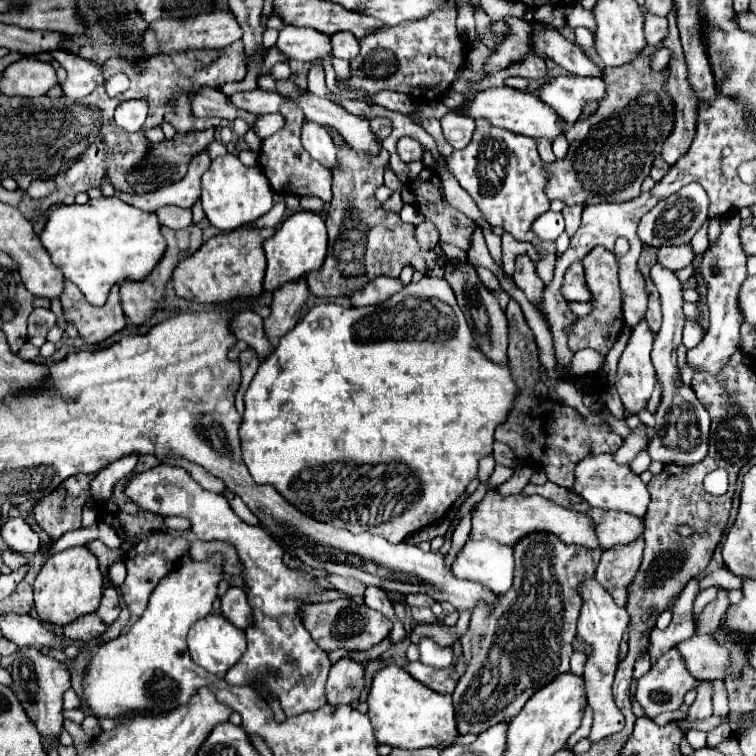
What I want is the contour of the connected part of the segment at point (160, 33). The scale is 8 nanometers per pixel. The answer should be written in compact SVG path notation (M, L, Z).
M225 9L207 15L197 15L195 19L187 19L187 21L179 21L179 19L153 21L153 25L143 37L143 45L149 55L159 55L169 51L185 51L185 49L223 49L241 37L243 37L241 25L233 17L233 13Z

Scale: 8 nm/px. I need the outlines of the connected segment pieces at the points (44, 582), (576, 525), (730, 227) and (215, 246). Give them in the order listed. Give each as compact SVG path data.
M71 547L47 559L35 577L35 611L37 617L51 625L69 625L77 617L93 613L103 595L103 575L95 555L87 547Z
M493 489L489 491L481 503L477 503L475 515L473 515L473 527L471 527L471 539L497 539L503 545L513 547L521 537L527 537L529 533L551 533L559 537L565 545L581 545L585 549L597 549L599 539L595 533L595 525L591 517L585 513L577 513L573 509L561 507L541 495L531 495L531 497L499 497L499 493Z
M727 213L721 217L721 237L715 245L711 245L701 261L699 275L707 283L707 307L709 307L709 329L703 337L703 341L687 351L687 365L695 369L703 369L705 373L719 373L723 365L729 363L729 357L739 349L741 339L739 339L739 327L743 323L741 319L741 309L737 305L741 281L745 281L747 271L745 271L745 253L741 249L739 241L739 227L741 227L741 217L737 213Z
M239 227L235 231L229 233L221 233L211 237L207 243L201 245L201 249L197 253L193 253L191 257L187 257L185 261L181 261L179 269L175 269L173 273L173 285L179 297L187 299L187 301L199 301L199 303L231 303L235 299L249 299L249 297L257 297L263 293L263 275L265 275L265 253L263 253L263 241L273 237L271 227Z

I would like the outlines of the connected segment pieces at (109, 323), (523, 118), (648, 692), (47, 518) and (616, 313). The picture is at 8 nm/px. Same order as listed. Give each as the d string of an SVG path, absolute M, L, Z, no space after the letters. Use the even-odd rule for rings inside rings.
M67 281L65 291L61 295L61 303L63 303L65 319L77 327L79 337L89 345L103 343L111 335L123 331L127 325L127 319L119 301L117 285L111 289L107 303L103 307L95 307L95 305L89 305L89 301L85 301L77 285Z
M495 87L495 89L487 89L487 91L477 93L473 101L465 101L463 105L465 105L463 115L469 115L473 119L485 117L495 127L505 127L513 133L527 135L527 137L533 137L533 139L543 137L551 143L559 135L565 135L565 129L569 127L565 121L561 121L561 117L557 117L557 113L553 113L553 109L549 109L549 105L545 105L531 91L517 91L517 89L511 89L511 87Z
M669 649L639 681L635 698L645 709L647 717L657 717L665 711L677 711L683 703L683 695L695 689L699 681L685 669L681 653Z
M77 475L65 479L51 495L33 507L39 527L53 539L81 527L81 509L91 501L89 485L95 475Z
M595 247L585 259L585 279L587 279L587 287L593 293L593 311L579 319L571 331L569 331L569 347L571 351L579 351L585 347L591 347L603 355L607 355L607 351L613 347L615 339L619 337L621 329L623 329L623 309L621 309L621 291L619 291L619 279L617 279L617 261L611 255L611 251L607 251L605 247Z

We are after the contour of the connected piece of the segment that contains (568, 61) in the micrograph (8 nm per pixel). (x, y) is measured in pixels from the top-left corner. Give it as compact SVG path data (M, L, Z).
M535 25L535 53L541 57L553 59L557 65L567 69L573 75L579 77L603 77L603 67L595 65L587 53L577 47L577 43L567 41L563 35L559 35L555 29L547 29L543 25Z

